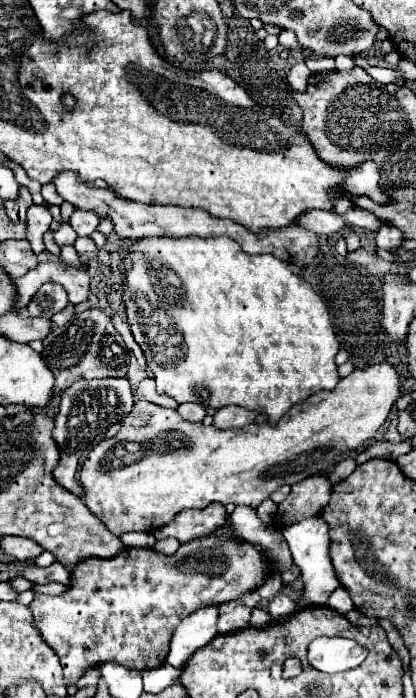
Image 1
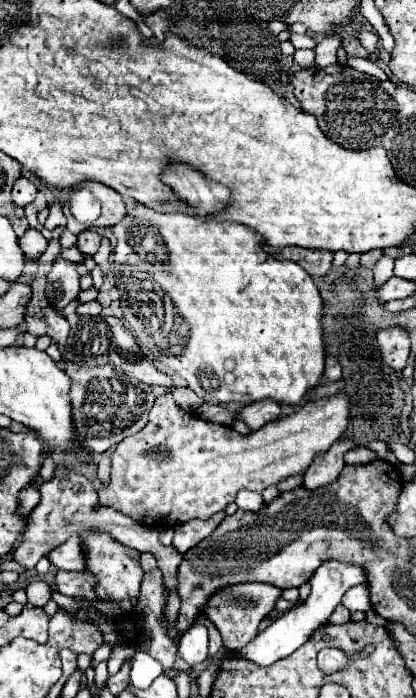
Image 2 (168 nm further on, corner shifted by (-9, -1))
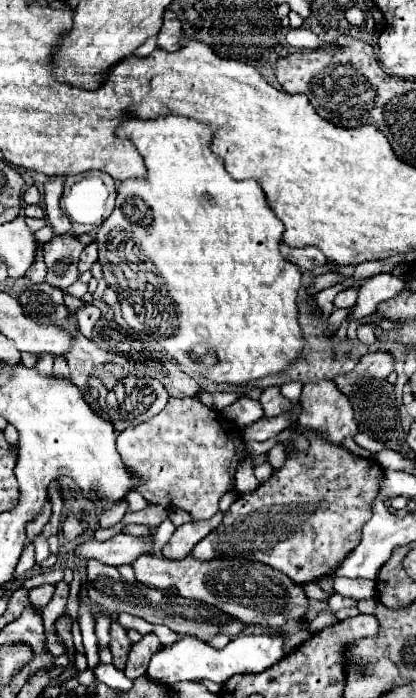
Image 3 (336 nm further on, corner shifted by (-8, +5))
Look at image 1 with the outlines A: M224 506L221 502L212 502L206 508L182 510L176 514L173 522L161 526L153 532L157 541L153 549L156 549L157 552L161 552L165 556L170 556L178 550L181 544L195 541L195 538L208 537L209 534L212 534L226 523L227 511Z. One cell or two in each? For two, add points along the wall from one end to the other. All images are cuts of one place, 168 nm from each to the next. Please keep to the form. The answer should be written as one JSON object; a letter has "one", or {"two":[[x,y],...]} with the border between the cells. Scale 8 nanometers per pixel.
{"A":{"two":[[157,541],[170,536],[180,544]]}}

